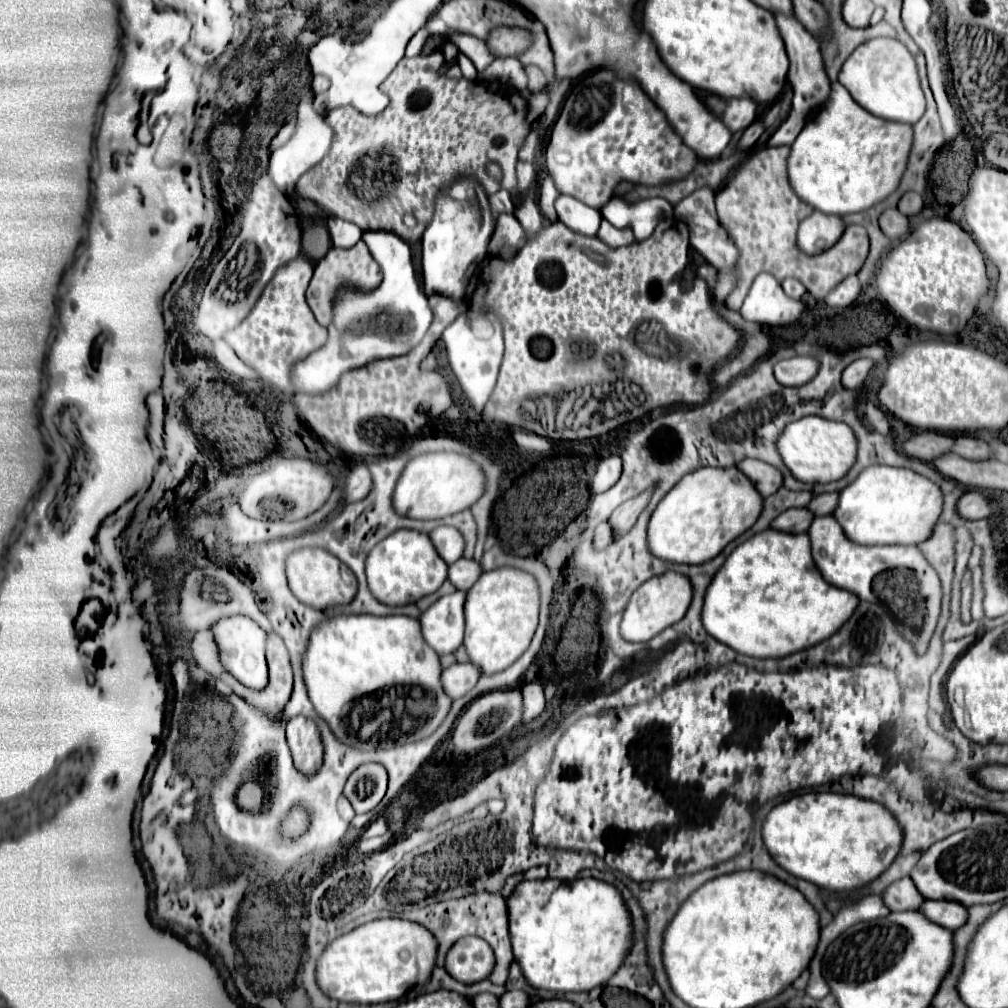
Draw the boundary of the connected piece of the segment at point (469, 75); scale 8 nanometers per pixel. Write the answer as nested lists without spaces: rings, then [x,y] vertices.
[[[458,53],[458,65],[460,65],[463,77],[468,80],[475,80],[477,78],[477,70],[475,69],[473,63],[462,53]]]

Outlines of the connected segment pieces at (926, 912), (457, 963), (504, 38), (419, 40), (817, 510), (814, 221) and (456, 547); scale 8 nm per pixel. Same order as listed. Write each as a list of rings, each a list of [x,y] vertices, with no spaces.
[[[926,899],[918,911],[924,917],[928,917],[930,921],[934,921],[950,931],[954,931],[966,923],[966,907],[958,905],[954,901],[930,901],[930,899]]]
[[[480,937],[458,939],[446,955],[446,971],[462,983],[476,983],[494,969],[494,953]]]
[[[498,27],[490,35],[490,41],[486,41],[488,49],[494,53],[494,57],[514,57],[516,53],[522,53],[530,45],[530,33],[524,29],[506,29]]]
[[[420,29],[420,31],[410,39],[410,43],[408,43],[408,47],[406,47],[406,57],[416,57],[416,55],[422,51],[422,45],[424,45],[426,37],[428,37],[428,31],[426,31],[426,29]]]
[[[822,493],[814,495],[806,505],[814,515],[830,515],[838,503],[838,493]]]
[[[814,211],[806,217],[798,227],[798,247],[804,253],[816,255],[830,249],[844,233],[844,221],[838,215],[826,215],[822,211]]]
[[[440,525],[430,533],[430,539],[438,551],[438,555],[450,565],[454,561],[458,561],[462,557],[464,551],[464,539],[462,533],[458,533],[458,529],[448,527],[448,525]]]

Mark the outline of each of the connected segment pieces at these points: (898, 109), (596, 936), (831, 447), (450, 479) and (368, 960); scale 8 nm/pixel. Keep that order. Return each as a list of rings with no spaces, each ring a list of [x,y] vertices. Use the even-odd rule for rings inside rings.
[[[878,37],[862,43],[842,65],[838,81],[850,91],[854,101],[876,117],[914,125],[926,109],[918,71],[910,51],[896,39]]]
[[[598,879],[522,881],[508,899],[514,957],[536,989],[590,991],[604,985],[632,945],[632,925],[620,893]]]
[[[808,415],[798,421],[792,421],[786,425],[786,429],[780,433],[778,441],[778,453],[784,461],[784,465],[790,469],[790,473],[804,483],[830,483],[848,473],[852,463],[856,461],[856,437],[852,429],[846,423],[830,421],[818,415]]]
[[[422,453],[408,461],[402,471],[392,505],[398,515],[410,519],[442,519],[468,509],[484,493],[484,473],[466,455],[460,453]]]
[[[376,919],[336,937],[318,957],[316,983],[324,995],[346,1003],[386,1003],[400,999],[410,987],[424,983],[436,961],[432,933],[404,919]]]

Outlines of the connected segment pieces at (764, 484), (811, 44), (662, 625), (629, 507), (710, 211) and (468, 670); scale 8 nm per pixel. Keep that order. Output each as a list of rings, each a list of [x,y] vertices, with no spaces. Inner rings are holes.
[[[744,459],[736,465],[750,481],[752,485],[758,489],[758,493],[762,497],[768,497],[772,493],[778,491],[778,487],[782,485],[782,475],[776,467],[764,463],[764,461],[758,461],[758,459]]]
[[[776,13],[774,15],[778,31],[784,39],[788,57],[790,57],[790,71],[788,71],[788,81],[794,89],[794,99],[792,99],[792,109],[788,119],[776,129],[776,133],[768,139],[768,145],[776,147],[776,145],[790,145],[790,141],[794,141],[798,137],[798,133],[802,131],[808,113],[816,107],[820,107],[828,93],[830,93],[830,81],[824,73],[824,65],[822,65],[822,57],[820,57],[820,47],[818,41],[812,37],[812,33],[808,33],[808,29],[794,17],[794,15],[784,15],[784,13]]]
[[[666,571],[664,575],[652,577],[632,593],[632,597],[624,609],[620,633],[626,641],[638,641],[638,643],[650,641],[662,629],[666,629],[666,627],[674,625],[678,619],[682,619],[690,607],[690,601],[692,601],[692,585],[690,585],[690,581],[686,581],[684,575]]]
[[[646,491],[646,493],[638,495],[638,497],[632,497],[632,499],[624,501],[620,507],[614,509],[614,513],[612,513],[610,519],[608,519],[610,527],[614,529],[614,541],[620,539],[622,535],[626,535],[626,533],[630,531],[630,527],[632,527],[632,525],[636,523],[636,519],[638,519],[640,511],[646,507],[648,499],[650,499],[650,491]]]
[[[702,187],[696,189],[692,195],[688,195],[686,199],[682,199],[674,209],[678,211],[680,219],[688,225],[690,229],[690,245],[710,263],[716,267],[718,271],[718,287],[714,291],[714,299],[722,301],[724,297],[728,297],[728,293],[734,289],[734,265],[736,265],[736,257],[738,257],[738,249],[732,243],[732,239],[728,237],[726,229],[722,229],[722,225],[718,223],[718,215],[716,215],[716,207],[714,207],[714,195],[716,191],[712,191],[710,187]]]
[[[454,663],[442,671],[442,687],[446,695],[454,701],[464,697],[480,679],[480,671],[472,663]]]

